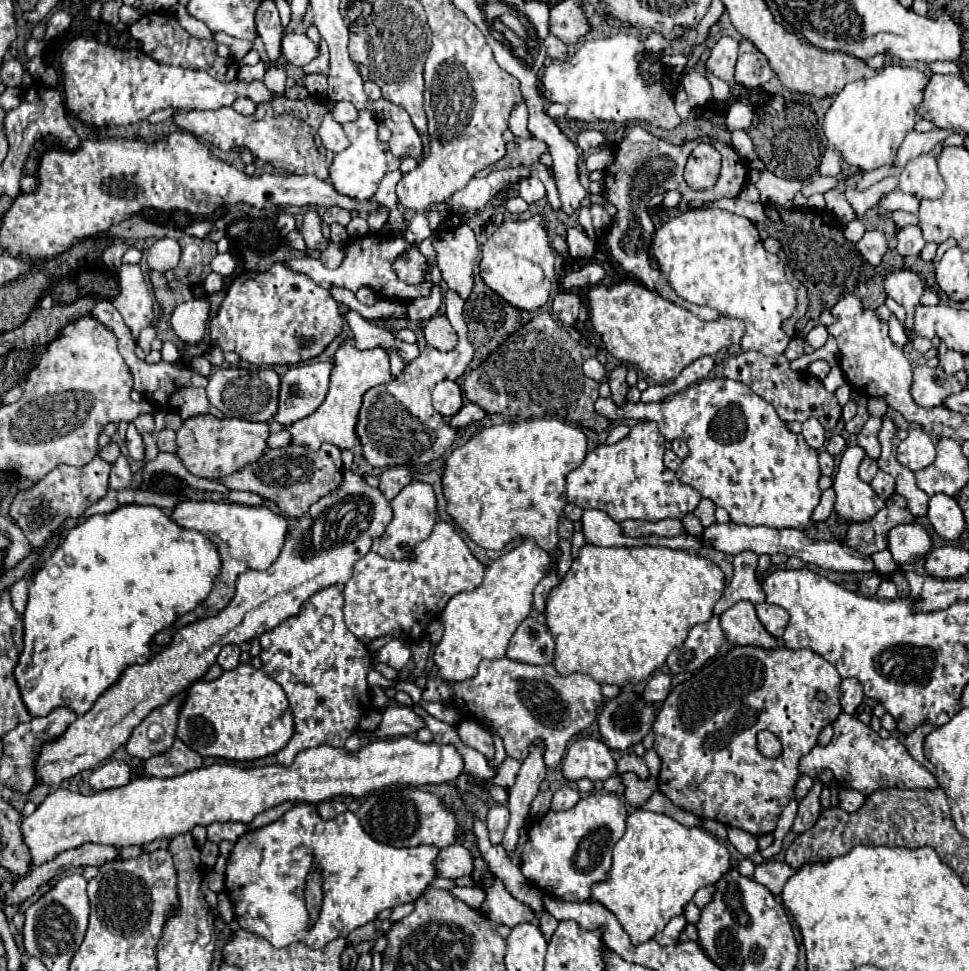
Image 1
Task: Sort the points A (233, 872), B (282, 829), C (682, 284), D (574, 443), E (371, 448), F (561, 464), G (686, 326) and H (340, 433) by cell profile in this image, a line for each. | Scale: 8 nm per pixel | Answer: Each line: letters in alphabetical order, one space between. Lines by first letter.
A B
C
D F
E
G
H

